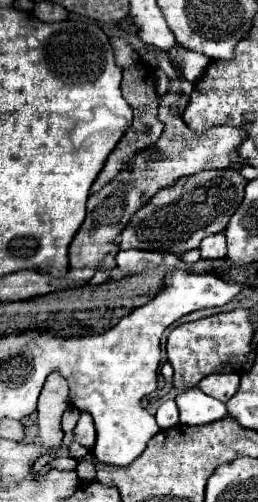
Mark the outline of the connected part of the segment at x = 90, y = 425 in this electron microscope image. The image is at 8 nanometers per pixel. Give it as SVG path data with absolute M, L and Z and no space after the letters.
M81 413L75 429L73 429L74 440L83 447L91 450L96 441L96 430L92 417L87 413Z

